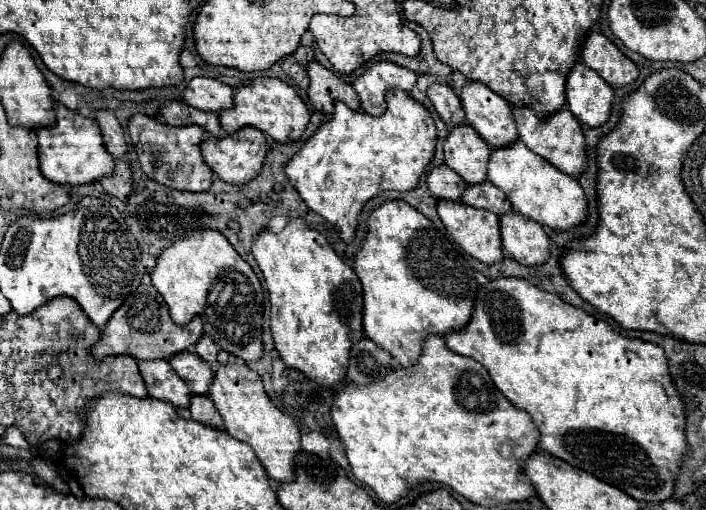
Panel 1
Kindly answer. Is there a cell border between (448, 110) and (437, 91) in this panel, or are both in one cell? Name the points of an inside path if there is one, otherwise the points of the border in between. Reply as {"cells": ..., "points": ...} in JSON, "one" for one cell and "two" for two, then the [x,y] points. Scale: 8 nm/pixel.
{"cells":"one","points":[[432,95]]}

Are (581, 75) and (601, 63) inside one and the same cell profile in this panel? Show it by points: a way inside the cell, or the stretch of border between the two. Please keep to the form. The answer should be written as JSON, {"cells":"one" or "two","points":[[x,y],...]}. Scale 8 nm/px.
{"cells":"two","points":[[581,61],[597,72],[614,89]]}

